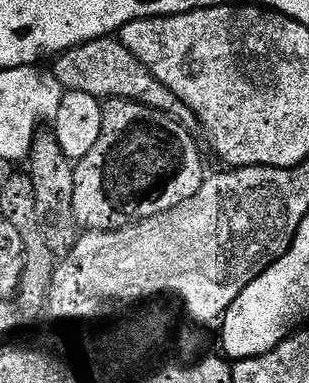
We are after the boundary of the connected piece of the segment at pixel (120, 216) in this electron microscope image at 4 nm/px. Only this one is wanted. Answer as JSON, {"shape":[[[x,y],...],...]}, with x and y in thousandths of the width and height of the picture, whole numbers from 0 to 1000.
{"shape":[[[343,258],[327,277],[320,363],[239,436],[246,582],[294,606],[369,606],[605,527],[657,486],[670,457],[625,352],[576,313],[489,277]]]}

